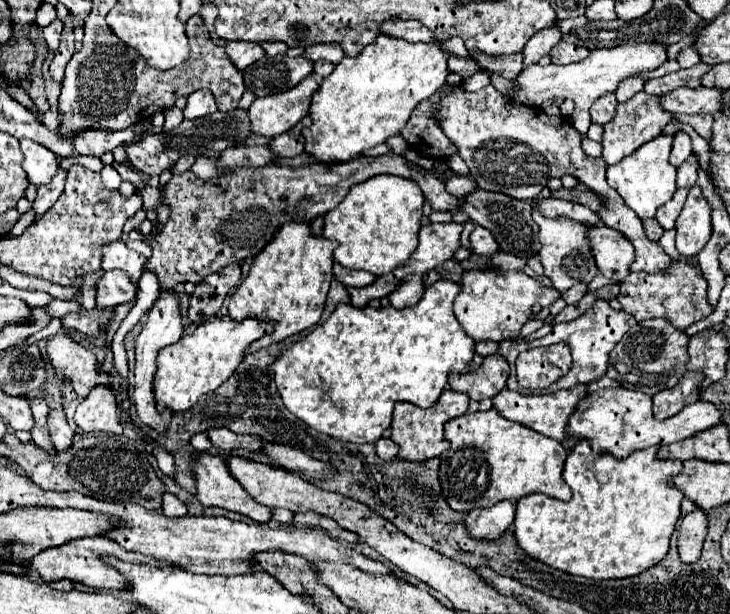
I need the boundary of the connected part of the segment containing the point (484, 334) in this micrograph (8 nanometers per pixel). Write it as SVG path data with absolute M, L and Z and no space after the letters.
M466 270L460 280L460 294L454 298L454 314L474 340L514 340L520 334L520 328L532 318L532 306L546 308L559 297L561 294L555 288L544 286L540 280L534 280L520 270Z

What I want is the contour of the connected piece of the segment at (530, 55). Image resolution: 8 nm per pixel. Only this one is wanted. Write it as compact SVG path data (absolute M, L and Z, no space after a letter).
M548 26L544 30L540 30L540 34L534 34L528 44L524 46L522 54L524 54L524 68L536 64L542 56L548 54L548 50L552 50L552 46L560 42L560 34L556 34L556 28L554 26Z

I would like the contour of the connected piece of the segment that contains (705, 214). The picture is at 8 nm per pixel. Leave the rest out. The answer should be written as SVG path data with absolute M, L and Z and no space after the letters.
M694 186L688 192L686 204L676 220L676 248L684 258L696 256L710 240L712 234L710 214L712 210L706 198L702 196L702 190Z

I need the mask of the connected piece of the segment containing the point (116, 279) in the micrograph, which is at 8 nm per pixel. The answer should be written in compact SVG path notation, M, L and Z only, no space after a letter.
M122 270L104 272L102 280L98 282L96 306L110 308L124 302L136 302L136 292L138 292L138 284L132 284L128 274L124 274Z

